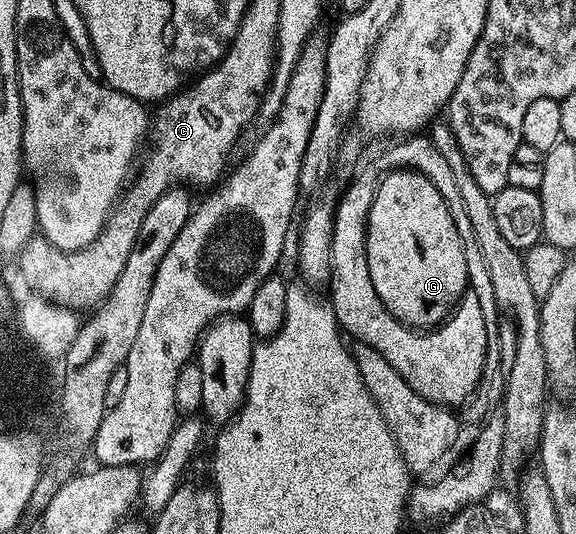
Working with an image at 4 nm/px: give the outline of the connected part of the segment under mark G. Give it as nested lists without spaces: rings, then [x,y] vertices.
[[[390,170],[382,177],[369,209],[365,247],[371,284],[375,284],[379,300],[383,300],[387,312],[394,314],[406,326],[432,328],[444,322],[469,286],[467,256],[459,228],[455,228],[455,220],[451,220],[451,212],[443,196],[439,196],[439,188],[435,188],[435,184],[417,170]]]

